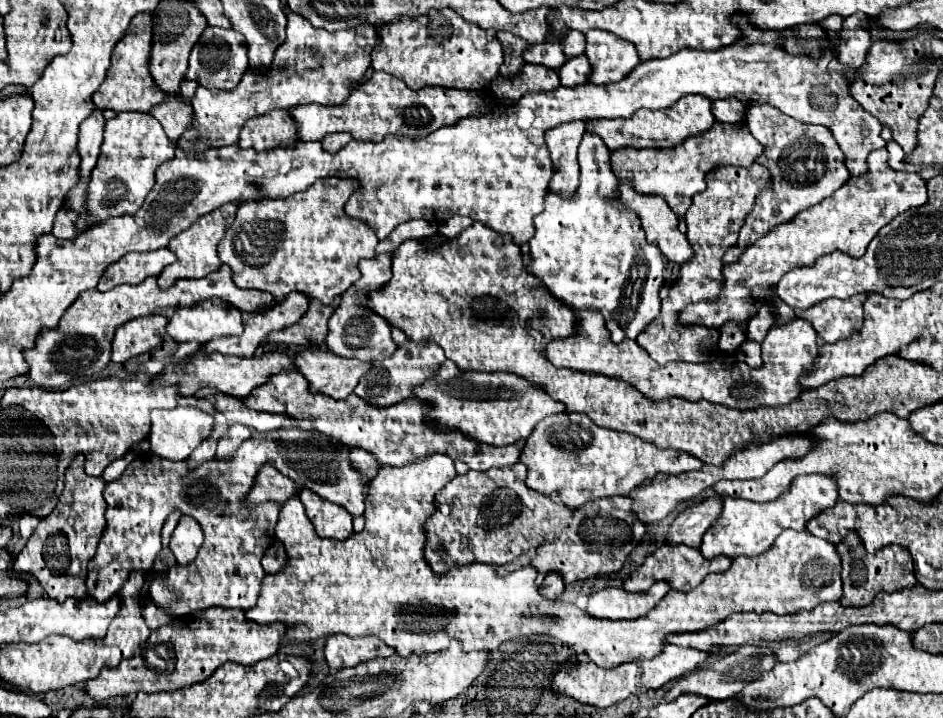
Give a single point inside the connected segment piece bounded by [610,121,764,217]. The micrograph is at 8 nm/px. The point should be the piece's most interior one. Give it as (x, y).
(677, 174)

